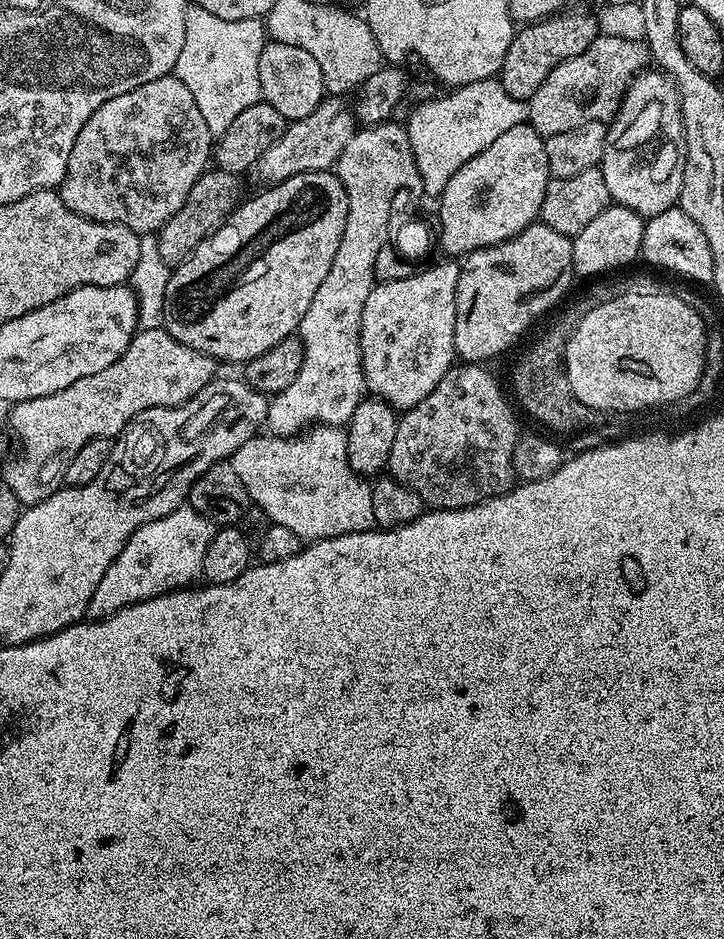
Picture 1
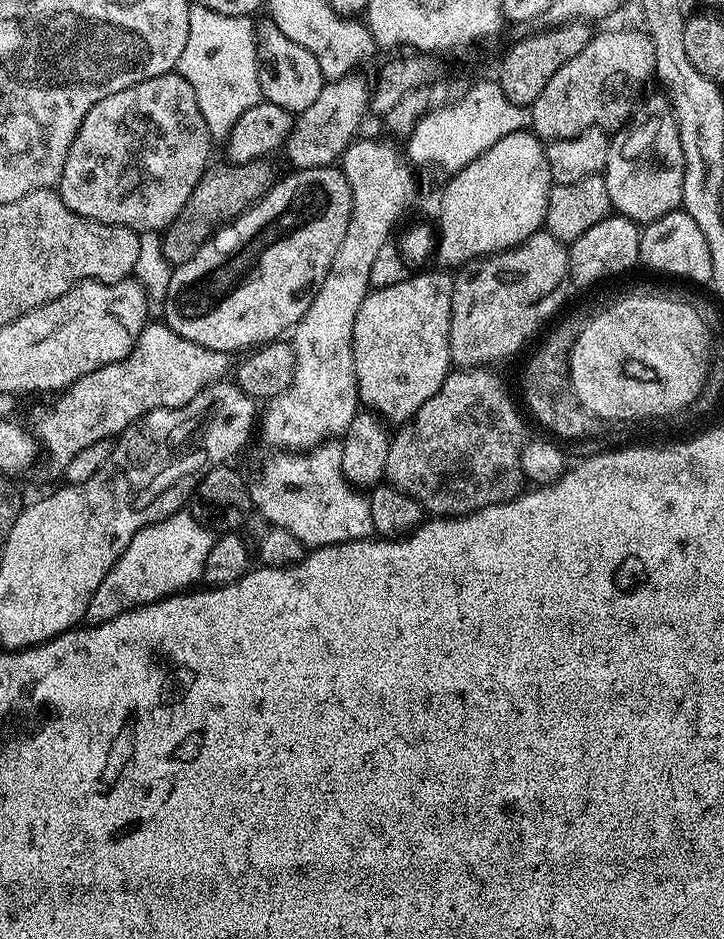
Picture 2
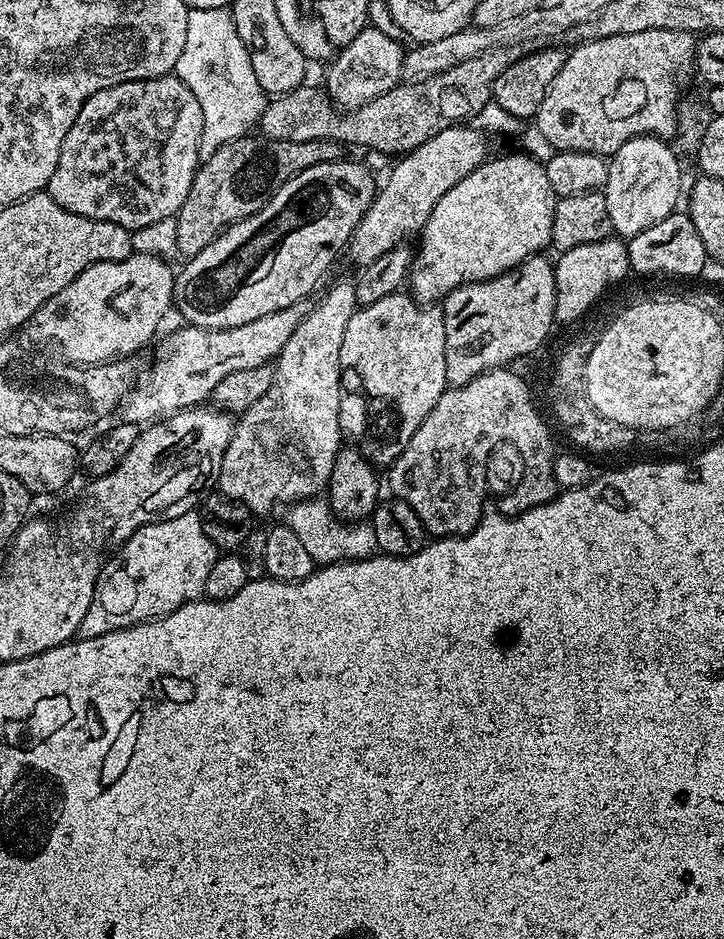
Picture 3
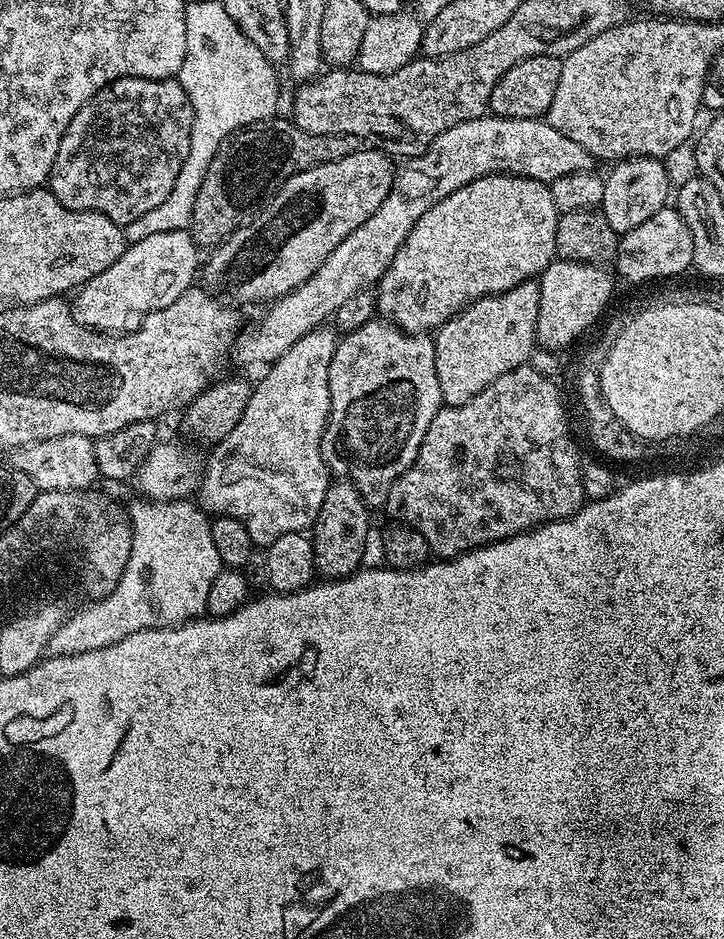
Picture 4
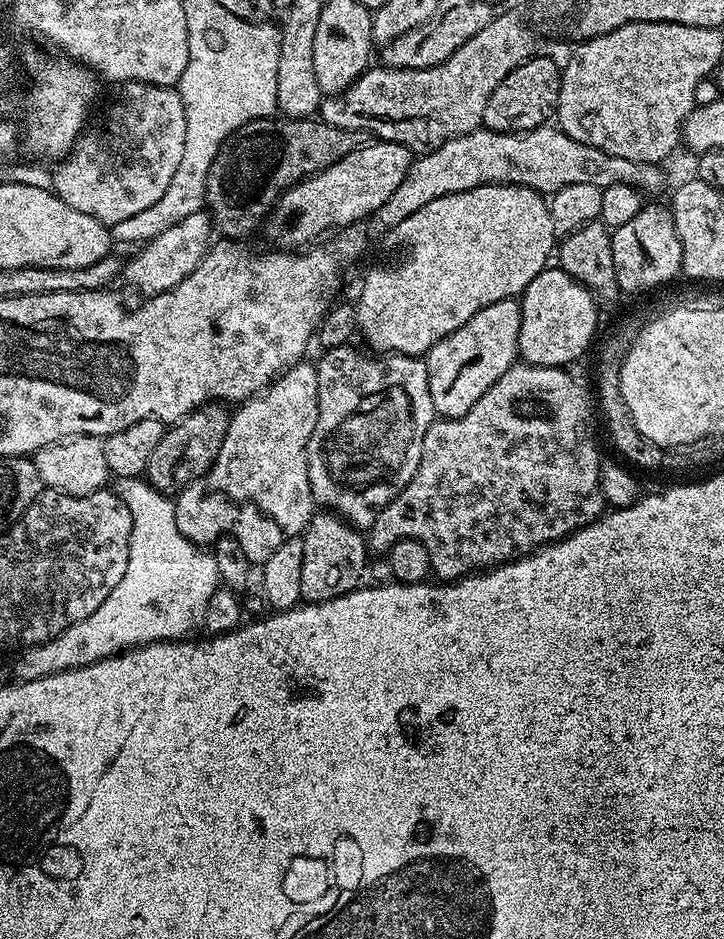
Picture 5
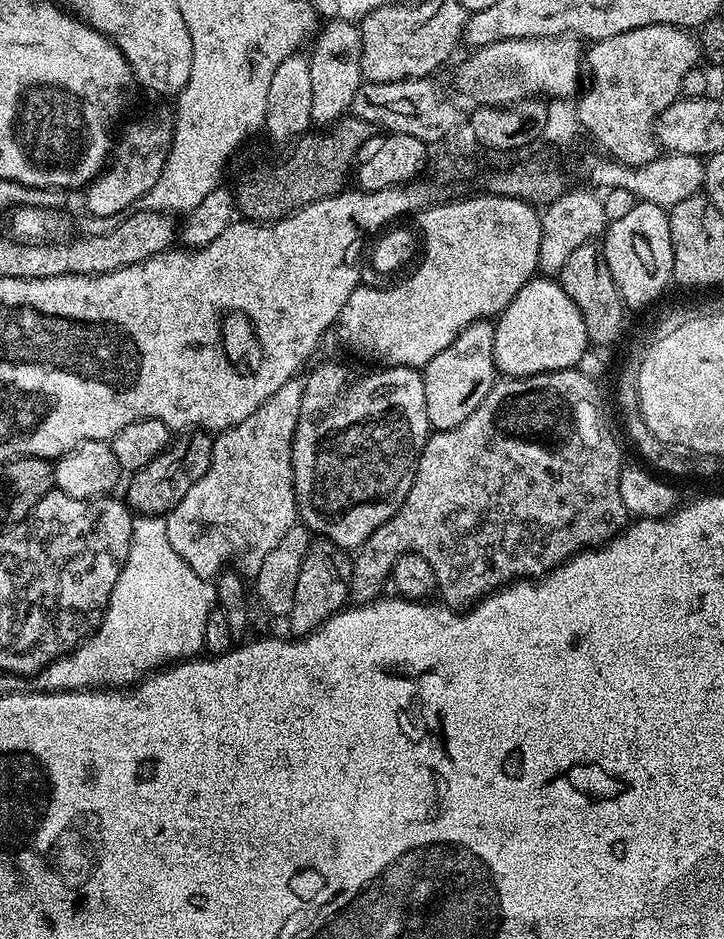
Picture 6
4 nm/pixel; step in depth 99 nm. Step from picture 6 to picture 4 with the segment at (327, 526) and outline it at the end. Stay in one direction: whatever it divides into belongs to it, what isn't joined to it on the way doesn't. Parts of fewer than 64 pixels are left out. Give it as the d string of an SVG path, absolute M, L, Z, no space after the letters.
M373 318L370 322L366 322L366 326L358 326L358 330L339 337L334 350L334 358L330 358L330 414L324 427L320 449L322 450L324 465L327 466L329 473L333 477L350 481L362 494L362 498L369 506L376 506L376 504L380 504L380 506L387 505L388 491L392 489L399 476L406 474L406 470L410 470L410 466L422 446L422 438L426 438L426 430L430 430L430 422L434 422L434 414L438 414L438 410L442 406L438 374L434 366L435 357L436 341L431 335L404 332L402 329L397 328L395 324L389 324L383 318Z

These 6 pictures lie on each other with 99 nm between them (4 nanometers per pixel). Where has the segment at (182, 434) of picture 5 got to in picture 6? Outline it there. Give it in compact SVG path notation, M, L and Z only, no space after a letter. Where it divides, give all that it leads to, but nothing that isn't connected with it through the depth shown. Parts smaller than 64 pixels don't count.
M192 430L181 436L184 436L181 440L173 439L167 450L158 454L154 462L150 462L150 466L131 473L129 480L132 481L128 484L126 503L133 513L167 517L174 510L174 506L178 506L178 502L186 498L190 486L194 486L194 482L198 482L198 478L206 474L212 457L213 437L203 430Z

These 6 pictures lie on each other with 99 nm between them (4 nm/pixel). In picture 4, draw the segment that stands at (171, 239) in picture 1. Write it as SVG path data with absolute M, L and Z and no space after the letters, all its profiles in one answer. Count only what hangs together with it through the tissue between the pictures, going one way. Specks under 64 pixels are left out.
M273 118L259 120L257 124L248 124L233 132L224 145L214 154L210 162L210 170L206 170L206 178L202 178L202 186L198 186L198 198L194 198L194 214L190 231L192 240L201 249L211 250L221 244L230 234L234 234L244 224L248 224L264 207L266 198L276 195L276 191L294 174L302 170L310 170L314 166L322 166L326 162L338 162L338 158L346 158L359 152L362 141L356 136L343 136L340 132L334 134L310 134L293 124L291 119Z

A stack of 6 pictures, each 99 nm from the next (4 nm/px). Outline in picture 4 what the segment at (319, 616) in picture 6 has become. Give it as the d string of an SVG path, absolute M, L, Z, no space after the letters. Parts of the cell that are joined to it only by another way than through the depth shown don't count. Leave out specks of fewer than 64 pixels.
M336 478L329 483L326 498L322 498L322 510L318 510L318 518L310 529L316 570L325 581L351 576L364 564L366 534L370 527L368 512L370 506L350 481Z

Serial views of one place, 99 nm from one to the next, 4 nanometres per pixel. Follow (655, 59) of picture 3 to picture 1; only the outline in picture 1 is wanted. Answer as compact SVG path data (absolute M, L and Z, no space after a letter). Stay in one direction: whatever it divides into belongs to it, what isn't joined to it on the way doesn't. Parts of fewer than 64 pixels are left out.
M596 36L594 42L582 50L582 54L570 58L570 62L562 62L562 66L557 66L550 73L550 78L534 90L532 97L526 101L527 123L538 135L546 137L574 130L586 122L611 121L620 111L620 104L633 76L645 67L644 60L646 48L643 43L635 44L624 36Z

